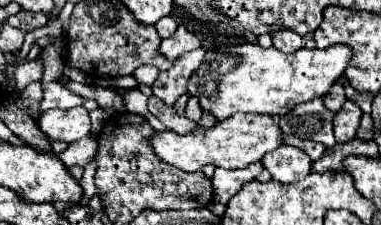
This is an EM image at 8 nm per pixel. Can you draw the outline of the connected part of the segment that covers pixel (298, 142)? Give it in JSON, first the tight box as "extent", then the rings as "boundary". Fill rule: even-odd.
{"extent":[284,135,326,161],"boundary":[[[284,135],[284,143],[300,147],[302,151],[306,151],[306,155],[310,155],[312,161],[318,161],[318,157],[322,157],[322,153],[326,151],[326,147],[318,145],[316,141],[308,141],[308,139],[300,139],[300,137],[290,137],[290,135]]]}

